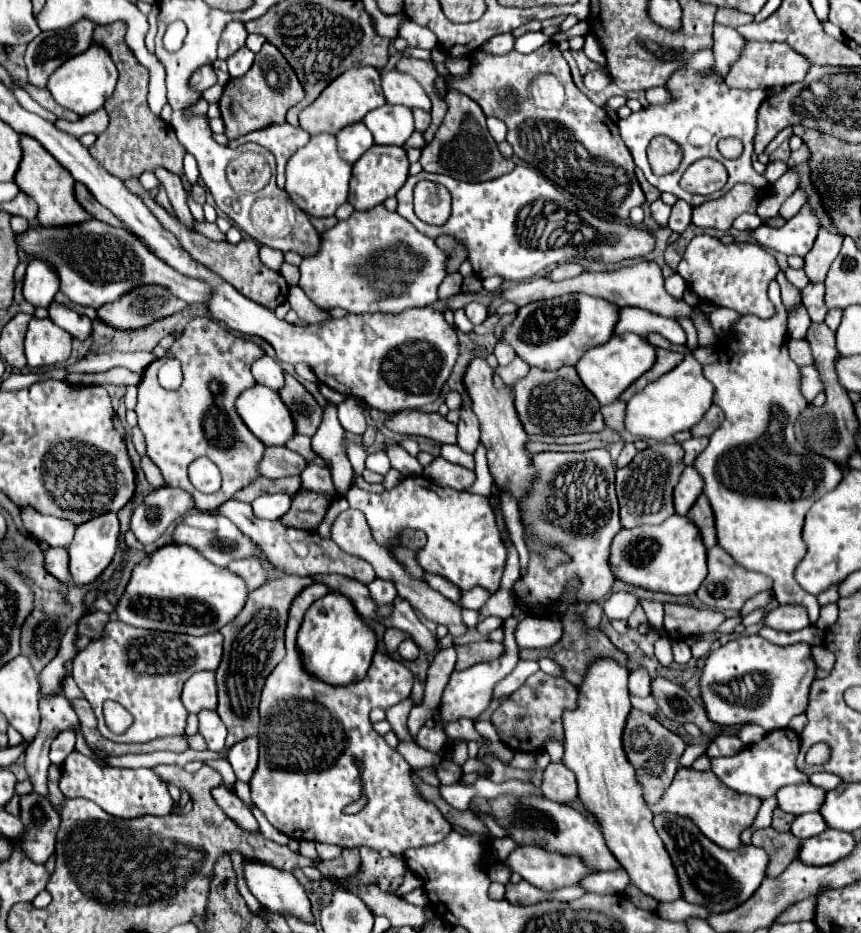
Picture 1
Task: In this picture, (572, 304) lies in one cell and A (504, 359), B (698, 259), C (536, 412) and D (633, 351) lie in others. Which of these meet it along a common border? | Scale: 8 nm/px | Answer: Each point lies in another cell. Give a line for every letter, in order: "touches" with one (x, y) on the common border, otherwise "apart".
A: touches (509, 345)
B: apart
C: touches (551, 370)
D: touches (591, 348)

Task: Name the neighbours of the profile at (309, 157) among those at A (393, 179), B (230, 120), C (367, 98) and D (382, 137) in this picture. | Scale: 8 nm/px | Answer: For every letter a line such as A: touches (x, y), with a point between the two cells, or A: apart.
A: touches (349, 182)
B: apart
C: touches (324, 132)
D: apart

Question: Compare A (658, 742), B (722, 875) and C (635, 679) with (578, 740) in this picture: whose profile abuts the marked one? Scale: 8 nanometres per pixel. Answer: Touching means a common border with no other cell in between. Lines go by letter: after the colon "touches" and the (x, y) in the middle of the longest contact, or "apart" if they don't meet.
A: touches (629, 760)
B: touches (668, 856)
C: touches (627, 683)

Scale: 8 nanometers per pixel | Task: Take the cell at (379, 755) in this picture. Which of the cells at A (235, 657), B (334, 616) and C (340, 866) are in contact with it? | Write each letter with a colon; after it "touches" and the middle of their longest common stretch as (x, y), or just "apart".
A: touches (282, 657)
B: touches (301, 658)
C: touches (349, 847)

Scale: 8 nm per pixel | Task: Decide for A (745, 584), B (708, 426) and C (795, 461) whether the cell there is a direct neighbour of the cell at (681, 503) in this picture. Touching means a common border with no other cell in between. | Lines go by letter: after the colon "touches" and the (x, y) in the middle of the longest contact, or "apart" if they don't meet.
A: apart
B: apart
C: touches (700, 476)

